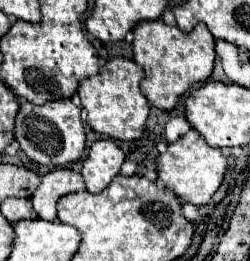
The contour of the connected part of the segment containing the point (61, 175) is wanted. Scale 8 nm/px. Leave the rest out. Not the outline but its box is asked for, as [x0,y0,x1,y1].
[31,167,85,221]

